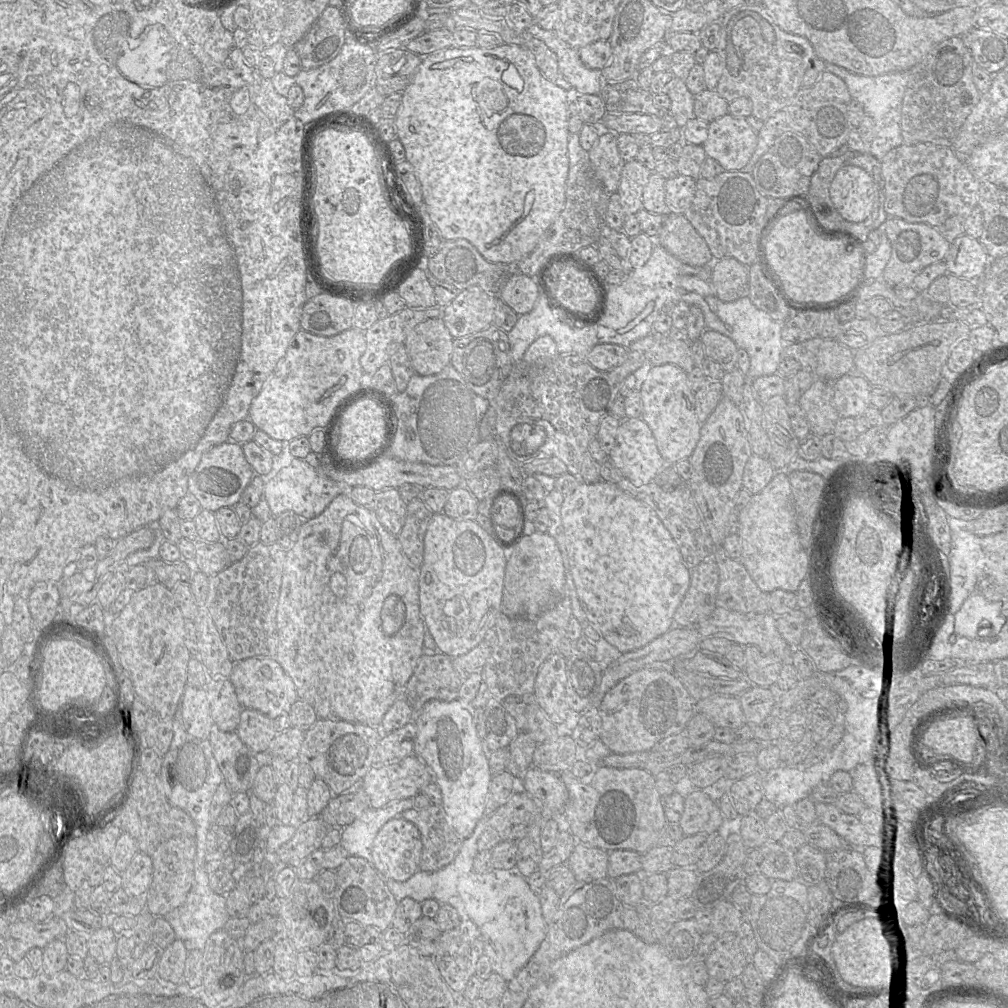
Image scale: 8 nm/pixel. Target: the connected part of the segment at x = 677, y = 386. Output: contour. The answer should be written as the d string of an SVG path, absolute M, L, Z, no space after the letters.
M673 364L652 366L639 390L640 418L649 426L665 463L689 459L699 440L701 423L696 415L695 397L687 373Z

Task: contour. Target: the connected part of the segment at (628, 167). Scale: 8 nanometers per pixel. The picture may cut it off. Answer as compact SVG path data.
M636 159L624 163L616 192L626 216L642 209L642 194L650 174L651 170Z

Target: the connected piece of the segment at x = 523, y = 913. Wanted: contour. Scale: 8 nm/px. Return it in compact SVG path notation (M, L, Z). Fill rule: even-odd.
M482 817L472 834L464 839L454 860L444 868L435 872L418 870L403 882L382 878L398 902L405 898L419 903L434 899L441 905L454 907L461 920L475 923L483 938L483 955L489 958L493 972L508 982L537 951L548 925L542 915L538 893L529 887L526 878L515 867L511 870L491 869L485 873L473 870L477 841L487 828L486 822L487 817Z

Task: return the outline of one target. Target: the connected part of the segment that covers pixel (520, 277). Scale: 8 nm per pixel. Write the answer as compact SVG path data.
M513 273L502 287L499 296L519 316L532 311L542 284L539 278L522 273Z

